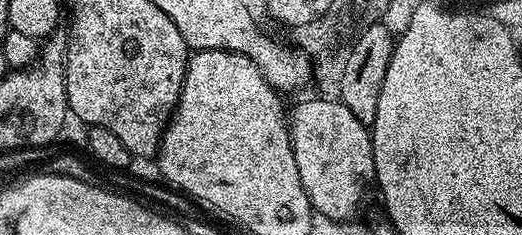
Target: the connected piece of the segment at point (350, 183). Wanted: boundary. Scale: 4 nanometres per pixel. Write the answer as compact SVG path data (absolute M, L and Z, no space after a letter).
M333 97L333 99L305 99L302 103L297 103L294 107L291 107L291 118L288 120L289 125L289 140L291 141L291 145L293 146L293 152L295 153L295 165L299 165L299 181L303 181L303 189L307 193L307 197L309 198L309 204L313 206L314 212L318 216L321 215L325 219L353 219L356 217L357 214L361 211L361 206L365 203L365 194L368 193L369 187L371 191L371 184L374 182L375 176L373 174L373 137L370 131L370 128L366 126L366 124L361 123L359 121L359 117L355 117L355 113L351 113L351 109L347 109L347 105L343 105L341 103L340 98Z

